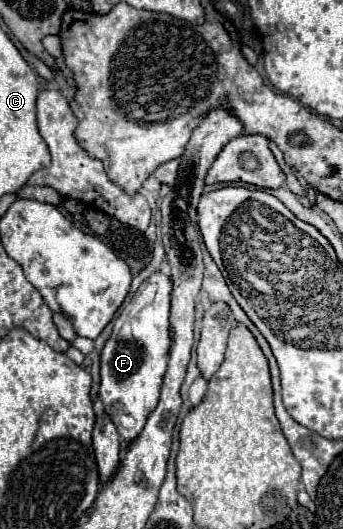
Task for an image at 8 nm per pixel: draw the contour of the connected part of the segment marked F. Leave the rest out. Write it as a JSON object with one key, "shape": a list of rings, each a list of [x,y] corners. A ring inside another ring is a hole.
{"shape":[[[162,272],[150,274],[132,296],[132,302],[120,310],[120,316],[114,322],[114,330],[102,350],[100,398],[104,402],[104,410],[116,422],[124,444],[130,444],[130,440],[138,436],[138,432],[144,428],[146,416],[156,408],[156,402],[160,398],[160,386],[170,350],[170,292],[170,276]],[[124,416],[130,416],[134,420],[134,426],[126,428],[122,424]]]}

